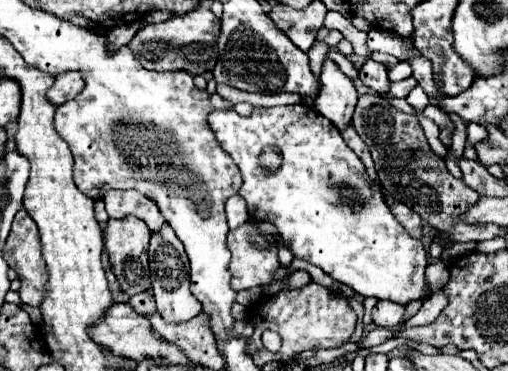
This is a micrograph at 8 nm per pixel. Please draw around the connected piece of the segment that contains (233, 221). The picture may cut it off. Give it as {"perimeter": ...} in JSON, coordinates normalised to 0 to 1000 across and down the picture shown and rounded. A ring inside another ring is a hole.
{"perimeter":[[[455,528],[443,550],[443,577],[447,577],[447,598],[451,598],[451,615],[470,615],[478,598],[490,593],[490,577],[486,577],[486,555],[478,550],[478,534],[470,528]]]}

